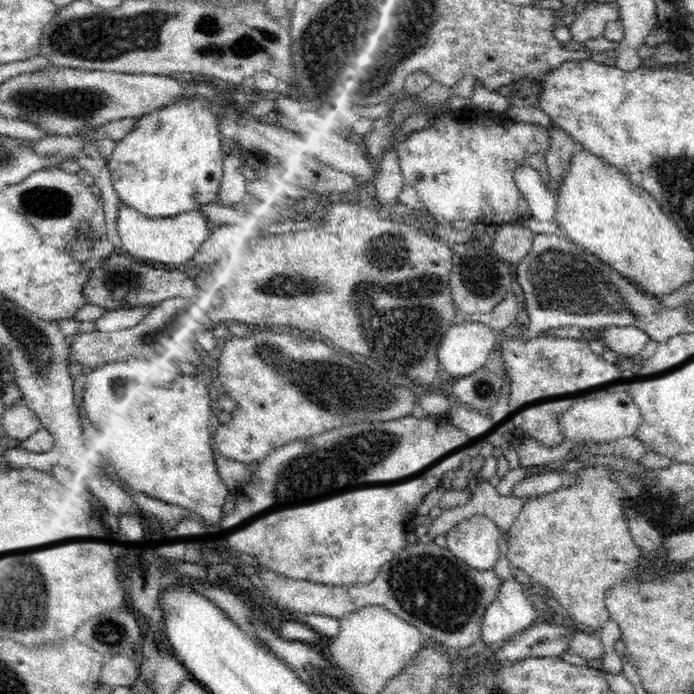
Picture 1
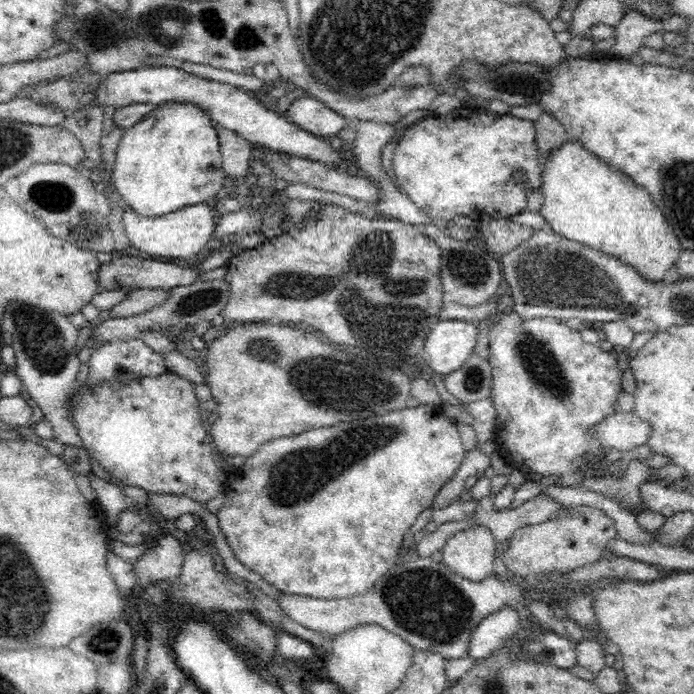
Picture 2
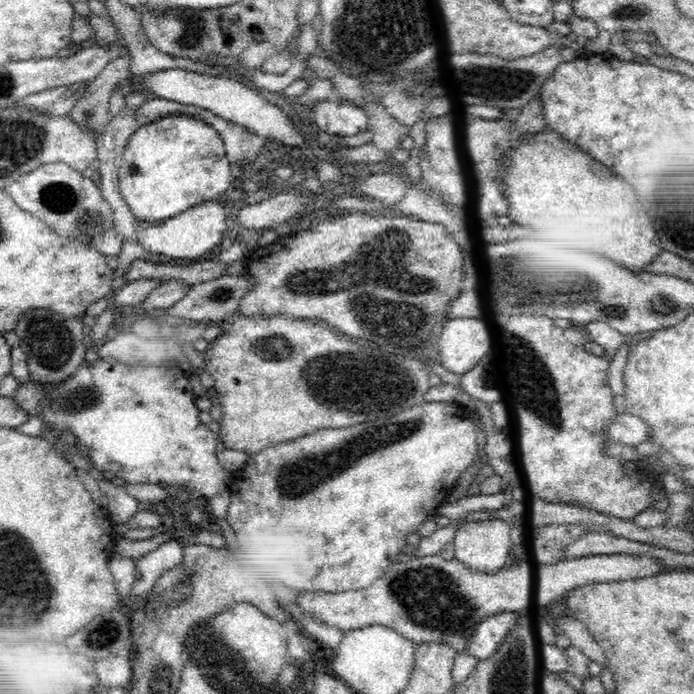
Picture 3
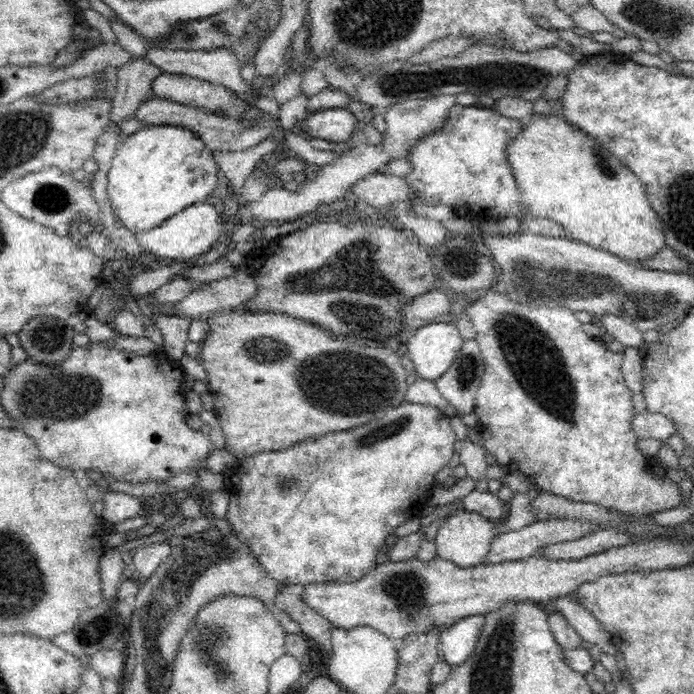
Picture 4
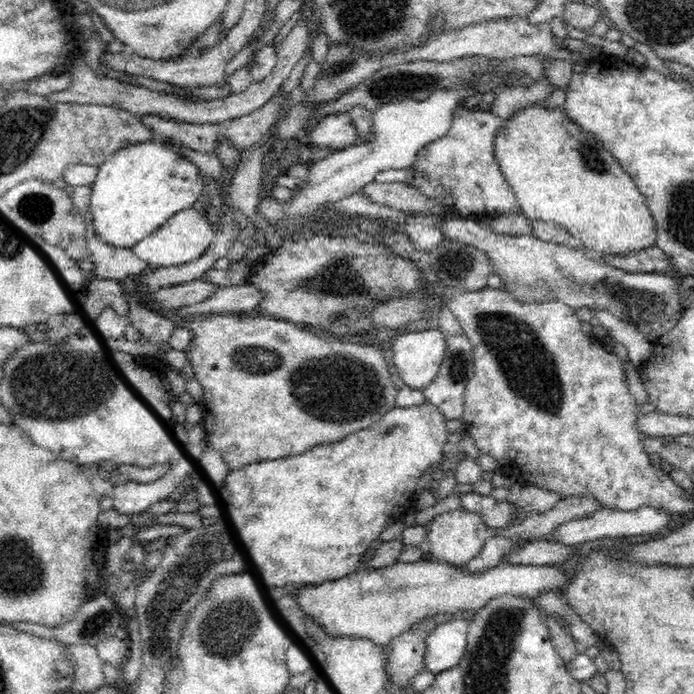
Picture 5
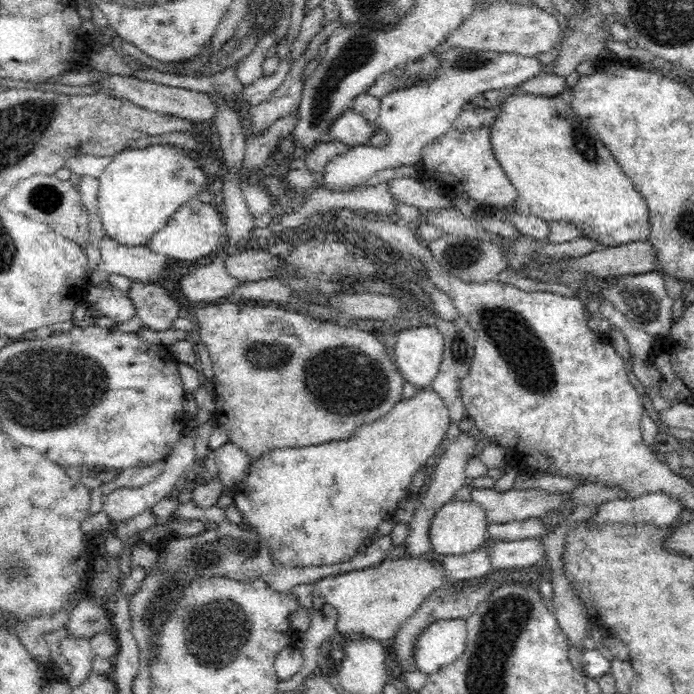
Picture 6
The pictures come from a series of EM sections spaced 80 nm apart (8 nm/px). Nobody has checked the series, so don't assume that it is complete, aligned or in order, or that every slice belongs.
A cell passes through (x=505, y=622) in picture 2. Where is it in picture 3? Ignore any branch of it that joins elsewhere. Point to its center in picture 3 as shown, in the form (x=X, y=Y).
(x=487, y=638)

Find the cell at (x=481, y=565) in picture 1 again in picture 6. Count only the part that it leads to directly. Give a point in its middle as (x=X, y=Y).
(x=459, y=528)

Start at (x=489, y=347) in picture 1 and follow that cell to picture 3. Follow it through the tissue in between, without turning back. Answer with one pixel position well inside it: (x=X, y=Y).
(x=466, y=342)

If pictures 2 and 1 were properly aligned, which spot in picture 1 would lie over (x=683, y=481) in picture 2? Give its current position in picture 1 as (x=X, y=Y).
(x=684, y=467)

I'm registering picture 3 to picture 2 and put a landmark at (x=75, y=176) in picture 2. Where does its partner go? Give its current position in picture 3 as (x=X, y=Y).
(x=80, y=175)

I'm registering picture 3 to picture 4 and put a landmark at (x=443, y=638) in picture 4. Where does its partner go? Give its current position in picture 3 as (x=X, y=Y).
(x=457, y=636)

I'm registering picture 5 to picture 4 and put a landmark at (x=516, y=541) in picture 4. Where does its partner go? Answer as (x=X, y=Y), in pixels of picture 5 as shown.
(x=511, y=545)

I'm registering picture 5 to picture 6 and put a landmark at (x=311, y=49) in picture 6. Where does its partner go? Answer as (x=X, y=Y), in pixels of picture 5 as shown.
(x=303, y=55)

